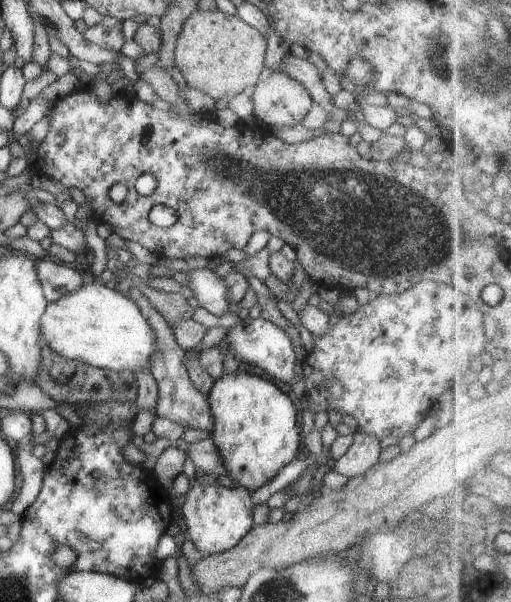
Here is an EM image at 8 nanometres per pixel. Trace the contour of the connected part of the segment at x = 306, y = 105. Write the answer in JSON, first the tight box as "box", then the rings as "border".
{"box":[249,71,312,130],"border":[[[284,71],[270,72],[269,75],[262,77],[249,95],[253,100],[256,120],[259,124],[264,124],[268,130],[302,124],[304,117],[312,112],[312,99],[309,92]]]}

